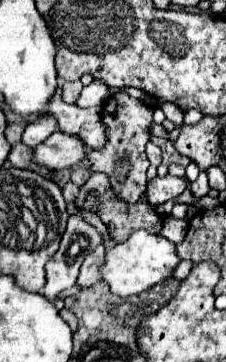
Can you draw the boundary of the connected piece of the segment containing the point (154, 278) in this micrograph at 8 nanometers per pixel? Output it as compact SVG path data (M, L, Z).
M138 230L126 242L114 244L112 248L108 248L106 266L102 268L102 278L110 284L110 290L116 296L128 298L128 296L140 294L142 290L150 290L158 282L168 280L178 264L180 264L180 256L174 242L170 242L160 234Z

